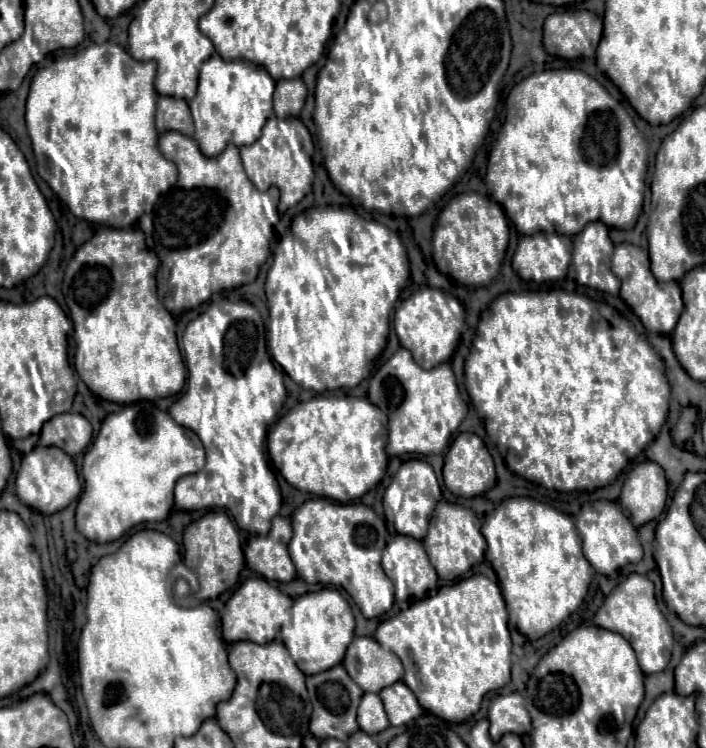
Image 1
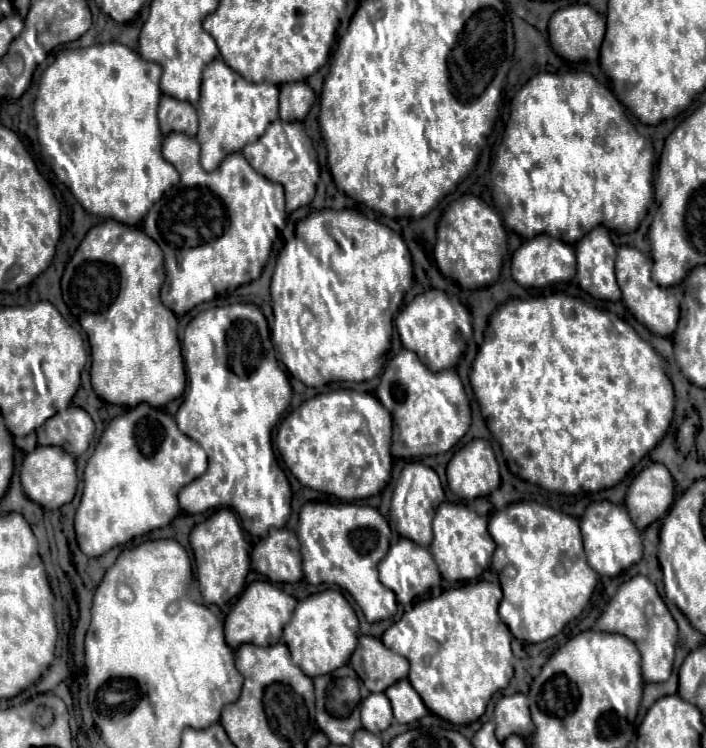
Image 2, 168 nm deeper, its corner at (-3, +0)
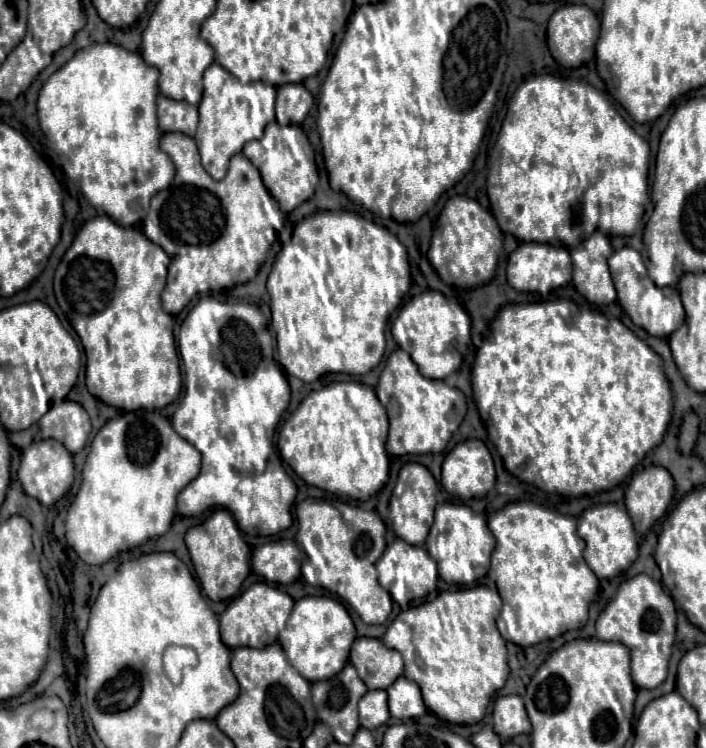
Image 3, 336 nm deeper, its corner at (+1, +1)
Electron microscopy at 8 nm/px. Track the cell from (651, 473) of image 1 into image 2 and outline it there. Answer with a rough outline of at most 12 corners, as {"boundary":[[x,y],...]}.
{"boundary":[[661,463],[629,485],[625,507],[637,529],[665,517],[675,487]]}

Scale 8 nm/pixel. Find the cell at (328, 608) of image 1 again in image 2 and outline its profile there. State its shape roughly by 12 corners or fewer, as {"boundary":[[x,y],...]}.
{"boundary":[[339,589],[299,601],[283,641],[307,677],[333,673],[359,621]]}

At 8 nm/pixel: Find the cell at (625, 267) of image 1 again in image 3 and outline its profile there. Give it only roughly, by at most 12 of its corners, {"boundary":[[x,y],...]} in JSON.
{"boundary":[[637,250],[613,252],[617,300],[635,326],[667,338],[683,324],[679,292],[649,280]]}

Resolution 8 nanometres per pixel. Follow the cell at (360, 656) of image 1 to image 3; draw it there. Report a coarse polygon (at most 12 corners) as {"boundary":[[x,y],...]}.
{"boundary":[[355,638],[349,662],[369,690],[403,674],[401,654]]}

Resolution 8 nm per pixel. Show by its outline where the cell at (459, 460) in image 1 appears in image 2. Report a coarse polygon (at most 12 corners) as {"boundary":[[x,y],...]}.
{"boundary":[[473,439],[447,465],[461,499],[501,483],[491,443]]}

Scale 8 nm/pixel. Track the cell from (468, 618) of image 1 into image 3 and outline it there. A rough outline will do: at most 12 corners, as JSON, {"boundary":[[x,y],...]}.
{"boundary":[[497,590],[442,591],[383,644],[433,714],[479,722],[509,676]]}

